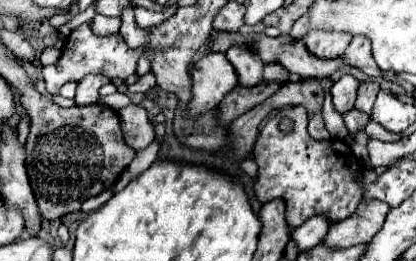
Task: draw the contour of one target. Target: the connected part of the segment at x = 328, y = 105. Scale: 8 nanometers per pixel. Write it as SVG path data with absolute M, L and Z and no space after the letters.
M326 94L325 96L322 106L322 115L325 126L332 137L343 139L343 137L348 135L348 130L345 126L342 115L333 109L332 97L330 94Z

